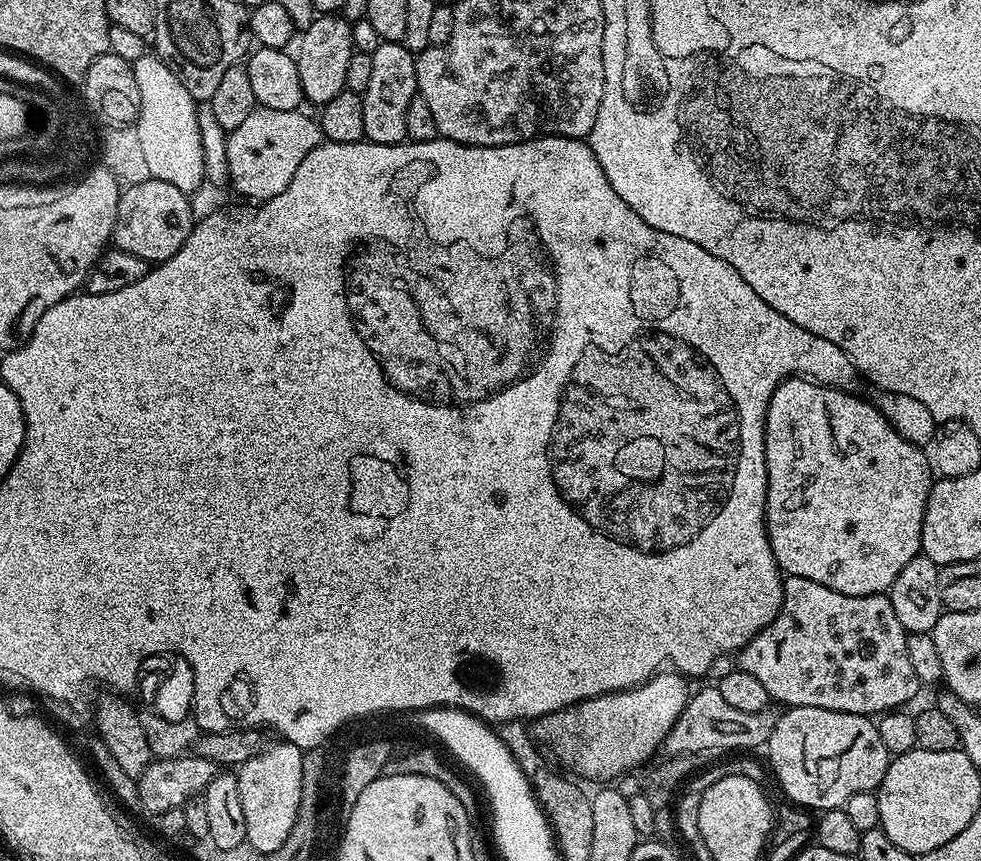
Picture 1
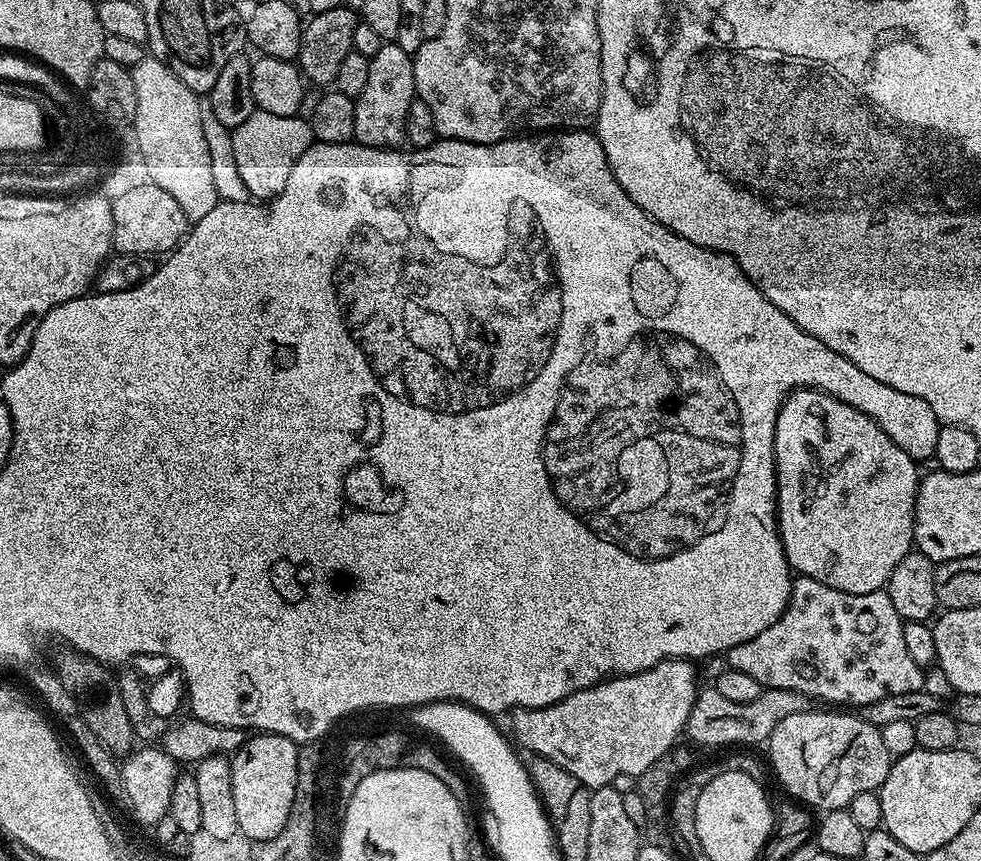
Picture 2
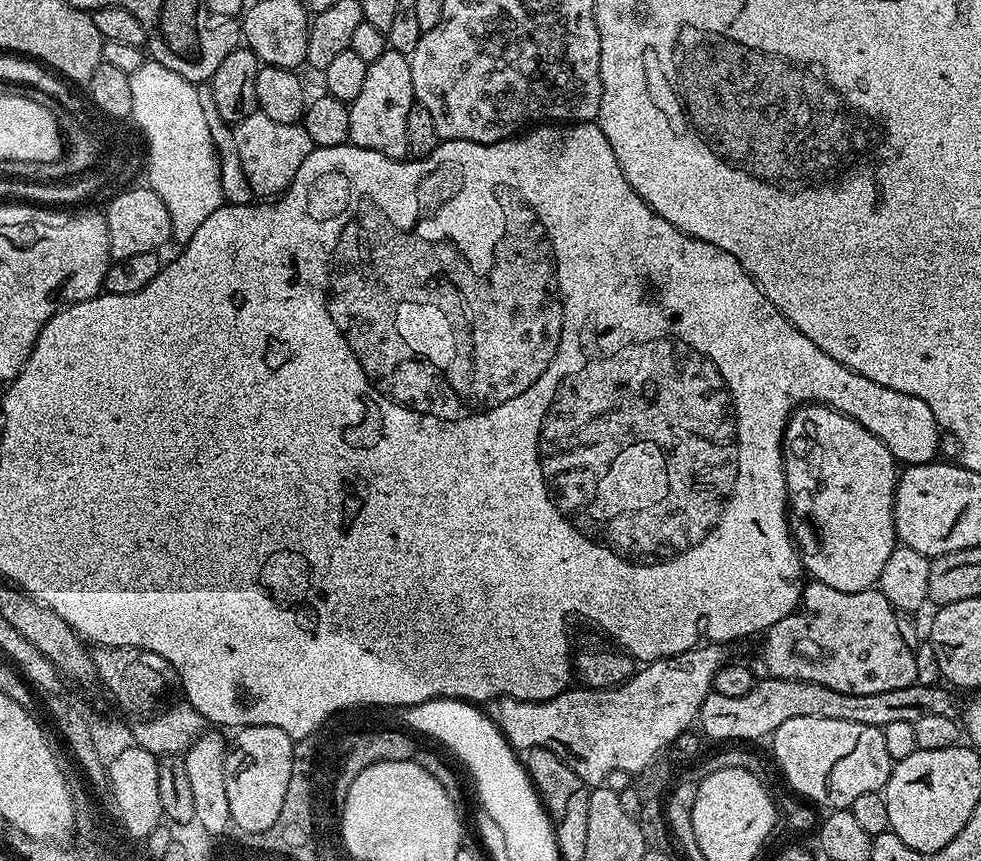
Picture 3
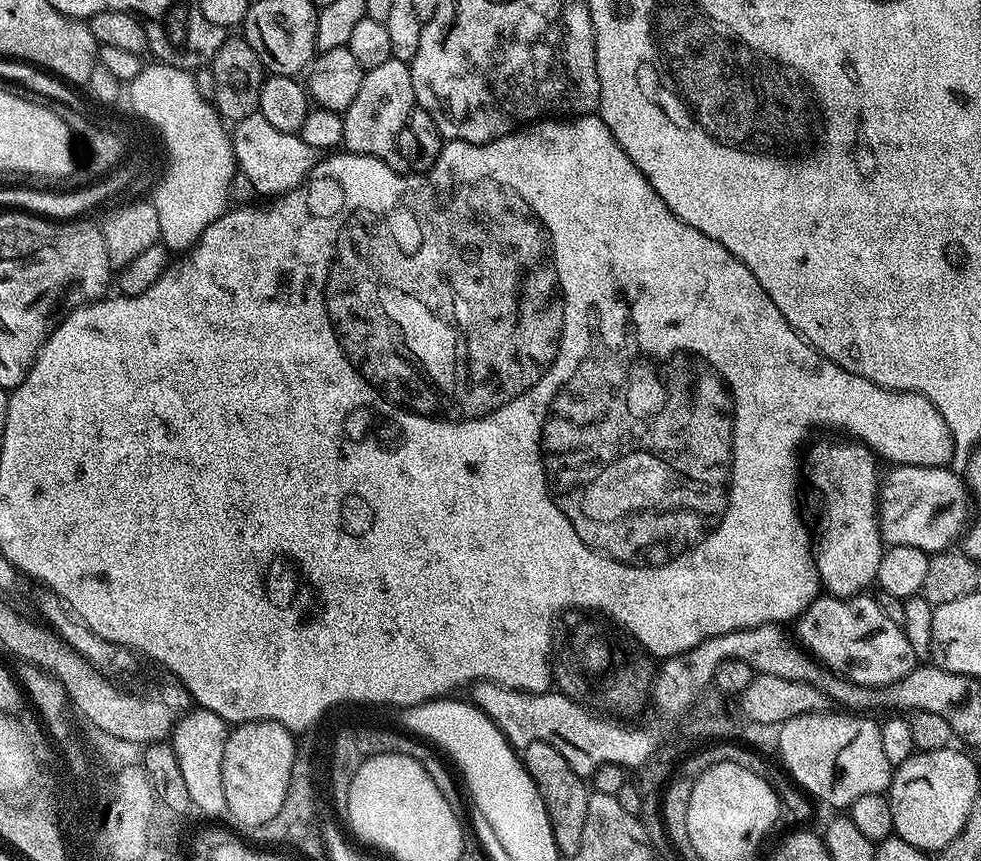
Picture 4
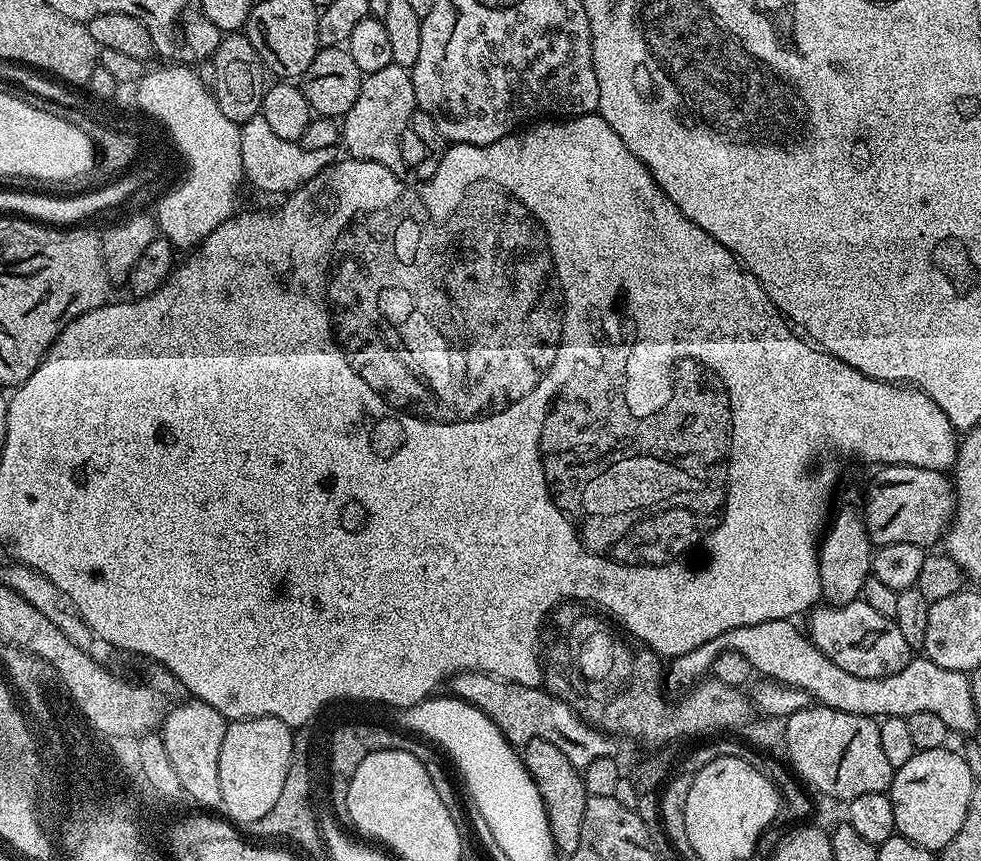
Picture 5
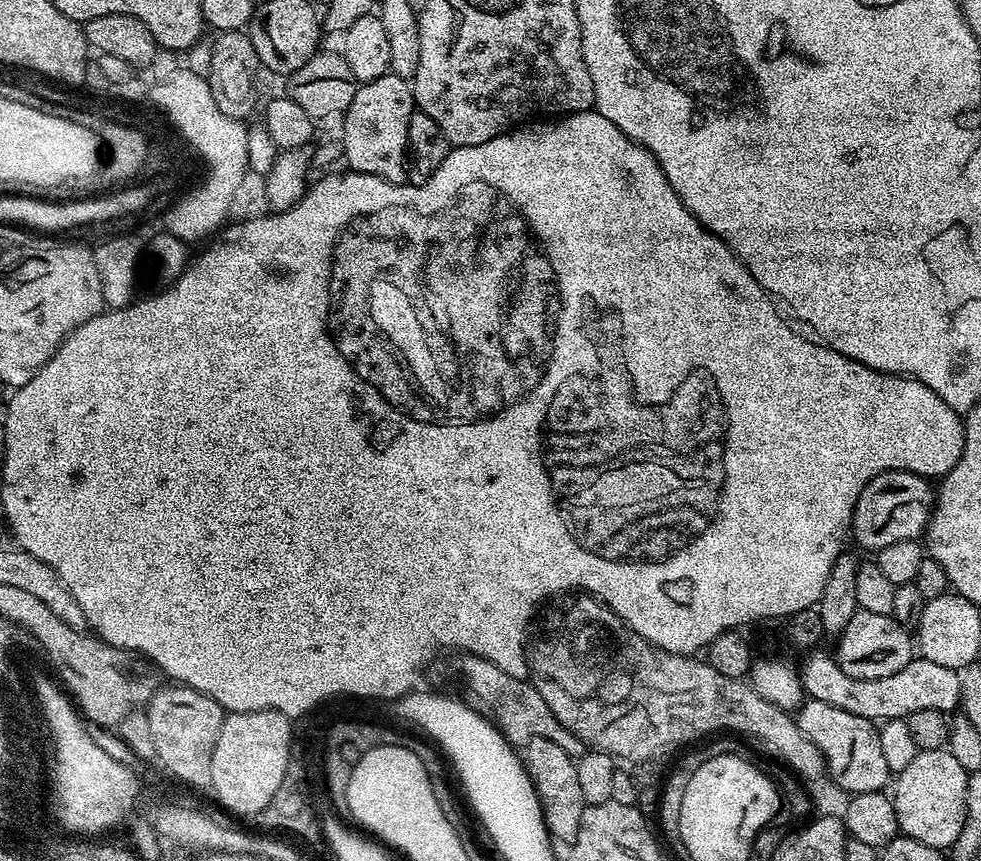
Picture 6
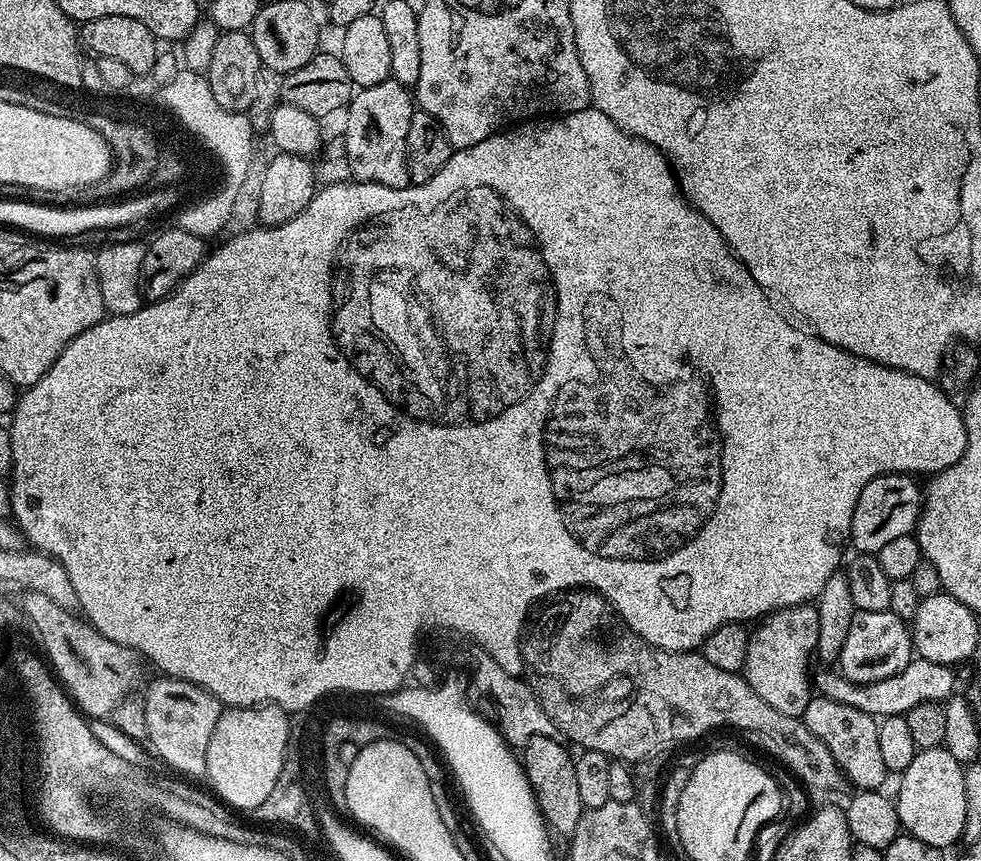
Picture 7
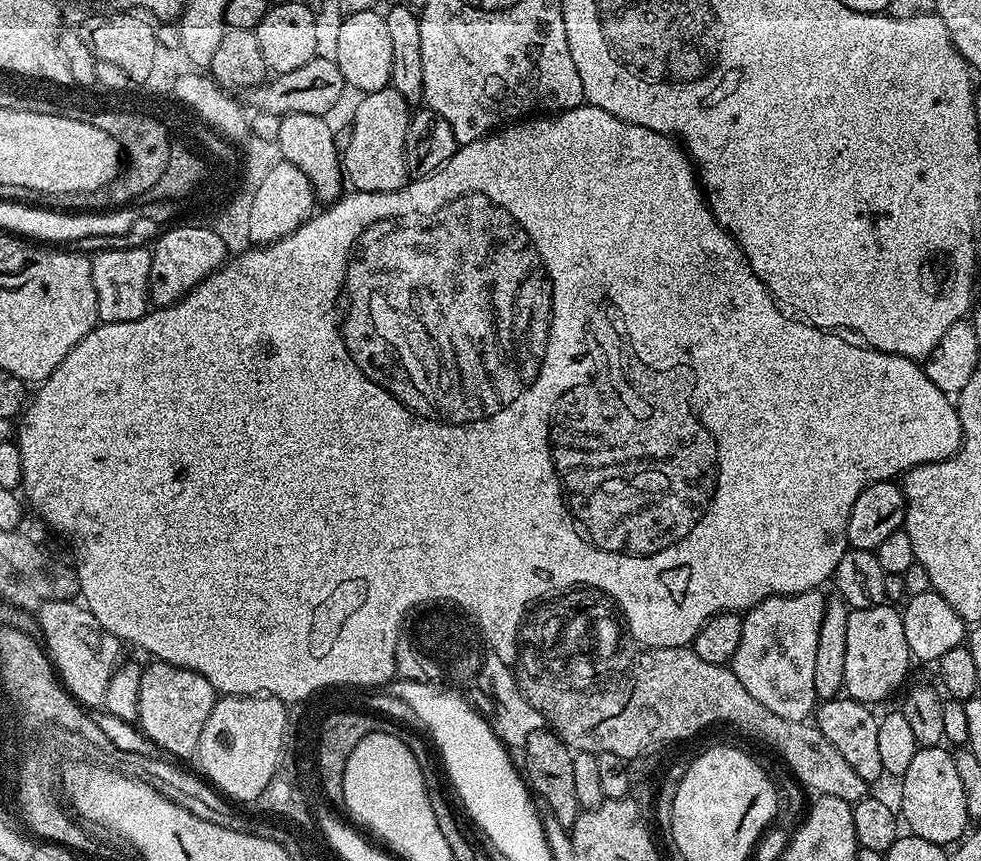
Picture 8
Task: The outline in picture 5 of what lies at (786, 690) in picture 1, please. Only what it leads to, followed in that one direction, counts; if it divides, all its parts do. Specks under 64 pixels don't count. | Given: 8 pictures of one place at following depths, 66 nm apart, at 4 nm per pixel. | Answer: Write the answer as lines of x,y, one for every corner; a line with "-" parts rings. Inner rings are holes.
863,598
852,600
849,604
817,606
811,609
808,618
806,632
815,648
822,650
822,654
826,654
834,666
842,666
842,670
858,678
882,678
898,674
898,670
913,659
914,652
899,623
886,618
886,614
878,614
878,610
874,610
874,606
867,604

